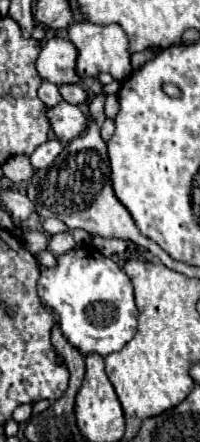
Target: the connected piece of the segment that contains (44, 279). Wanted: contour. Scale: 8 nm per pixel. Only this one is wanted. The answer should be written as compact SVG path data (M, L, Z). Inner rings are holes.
M76 247L58 257L58 267L42 269L38 281L38 295L60 321L64 337L84 355L110 355L120 351L136 333L138 309L134 305L134 291L128 275L96 247Z

